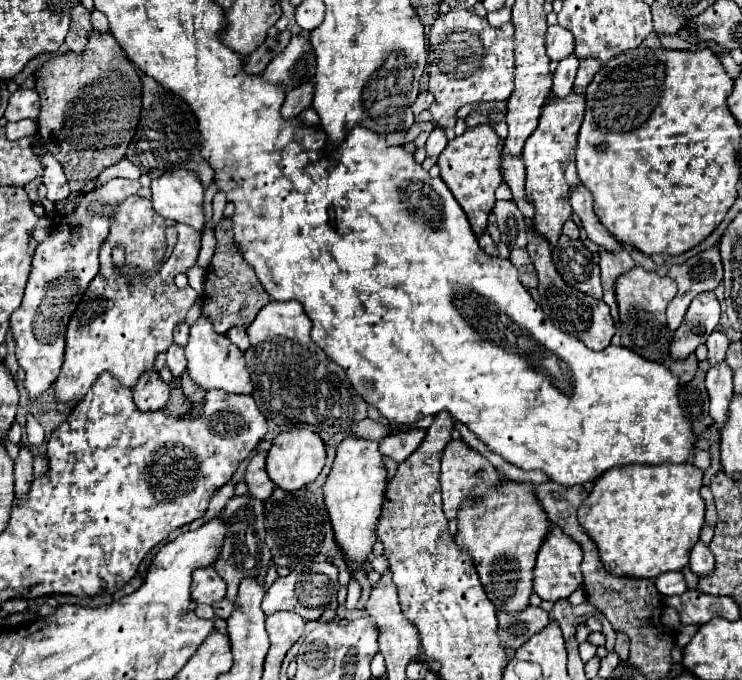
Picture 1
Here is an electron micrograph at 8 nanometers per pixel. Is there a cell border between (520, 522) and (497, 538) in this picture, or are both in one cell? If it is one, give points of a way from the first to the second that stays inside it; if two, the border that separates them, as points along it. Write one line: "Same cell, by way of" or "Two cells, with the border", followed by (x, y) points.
Same cell, by way of (503, 532)

